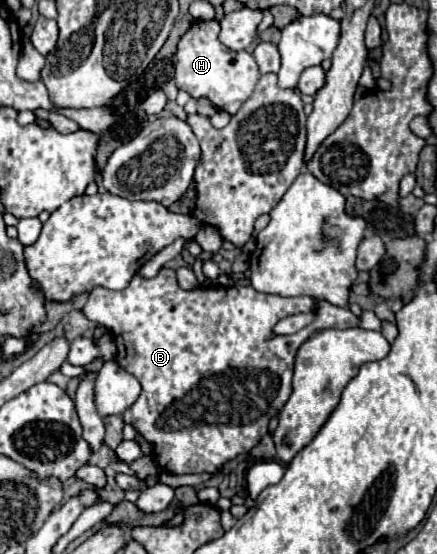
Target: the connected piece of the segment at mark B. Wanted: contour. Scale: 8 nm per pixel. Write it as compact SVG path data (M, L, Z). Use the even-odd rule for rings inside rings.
M162 267L158 271L158 275L154 279L144 279L140 275L136 275L130 285L122 291L110 291L110 289L104 289L104 287L94 287L90 291L90 297L82 309L82 313L86 315L86 319L90 321L98 321L100 325L108 327L108 331L112 333L114 337L114 343L118 347L118 353L116 353L116 361L128 371L132 373L140 385L142 385L142 393L140 397L136 399L136 403L124 411L124 421L126 423L132 423L134 429L146 439L152 443L152 449L154 449L154 459L156 463L168 471L168 473L176 473L176 475L182 475L182 473L216 473L226 461L234 459L236 455L240 453L248 453L266 433L268 433L268 423L272 417L276 417L282 407L286 405L286 401L290 399L292 395L292 373L294 373L294 357L296 357L296 351L298 347L310 337L314 335L316 331L322 331L322 329L348 329L348 327L358 327L358 319L356 315L346 309L346 307L336 307L336 305L330 305L328 301L314 301L314 297L278 297L278 295L266 295L266 293L258 293L254 291L252 285L234 285L234 287L212 287L212 289L204 289L204 287L198 287L194 291L184 291L180 289L180 285L176 283L176 271L168 269L168 267ZM308 311L314 311L314 321L310 325L306 325L304 329L300 329L298 333L286 337L286 339L274 339L272 335L272 327L278 319L286 317L286 315L294 315L294 313L308 313Z

